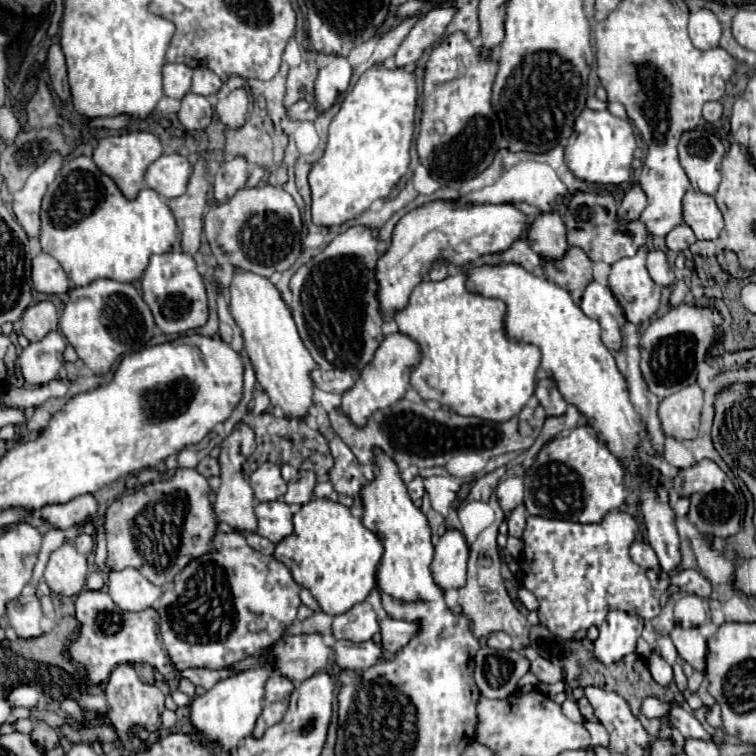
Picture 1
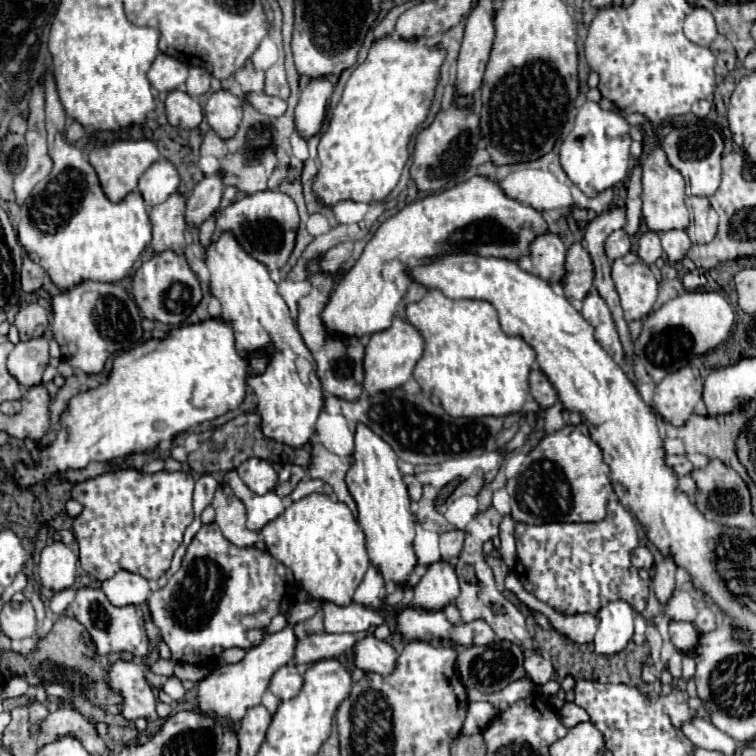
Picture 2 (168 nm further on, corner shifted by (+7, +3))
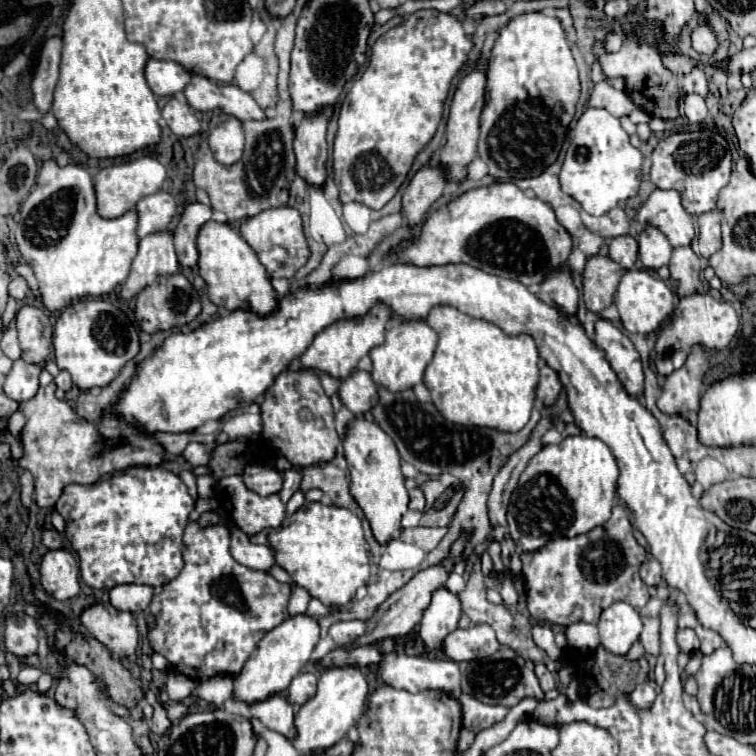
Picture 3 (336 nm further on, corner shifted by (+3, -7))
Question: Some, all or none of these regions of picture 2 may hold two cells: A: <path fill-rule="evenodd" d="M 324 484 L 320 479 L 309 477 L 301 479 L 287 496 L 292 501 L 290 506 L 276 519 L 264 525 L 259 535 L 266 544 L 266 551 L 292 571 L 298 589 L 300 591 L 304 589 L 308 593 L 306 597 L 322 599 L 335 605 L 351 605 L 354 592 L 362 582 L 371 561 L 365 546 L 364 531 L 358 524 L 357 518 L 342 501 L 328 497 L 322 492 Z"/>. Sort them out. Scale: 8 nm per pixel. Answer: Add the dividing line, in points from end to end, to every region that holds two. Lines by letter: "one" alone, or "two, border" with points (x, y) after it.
A: two, border (321, 492), (311, 492), (292, 502)

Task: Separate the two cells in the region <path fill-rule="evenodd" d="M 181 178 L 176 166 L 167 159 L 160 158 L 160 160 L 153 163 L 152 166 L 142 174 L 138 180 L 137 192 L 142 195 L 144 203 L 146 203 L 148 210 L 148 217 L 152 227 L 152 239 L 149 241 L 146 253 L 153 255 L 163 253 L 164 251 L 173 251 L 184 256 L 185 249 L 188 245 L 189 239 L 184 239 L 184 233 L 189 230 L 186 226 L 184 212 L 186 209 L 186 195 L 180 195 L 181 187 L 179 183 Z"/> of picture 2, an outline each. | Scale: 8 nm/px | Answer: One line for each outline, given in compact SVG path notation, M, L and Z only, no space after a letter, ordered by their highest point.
M160 158L142 174L138 180L137 192L142 195L147 208L151 208L164 203L174 192L180 191L180 181L176 166Z
M174 192L164 203L149 208L152 239L147 246L148 255L173 251L184 256L189 242L189 239L184 239L184 233L189 233L189 230L184 218L186 195L181 193Z

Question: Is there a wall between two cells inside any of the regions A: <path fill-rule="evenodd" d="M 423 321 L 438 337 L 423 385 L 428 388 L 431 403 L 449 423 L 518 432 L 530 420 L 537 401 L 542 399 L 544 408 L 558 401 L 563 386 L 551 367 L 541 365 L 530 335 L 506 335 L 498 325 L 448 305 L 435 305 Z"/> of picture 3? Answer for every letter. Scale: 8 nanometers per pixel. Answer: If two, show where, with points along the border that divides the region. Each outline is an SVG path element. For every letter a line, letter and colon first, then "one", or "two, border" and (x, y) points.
A: two, border (540, 364), (538, 380), (534, 389), (536, 401)

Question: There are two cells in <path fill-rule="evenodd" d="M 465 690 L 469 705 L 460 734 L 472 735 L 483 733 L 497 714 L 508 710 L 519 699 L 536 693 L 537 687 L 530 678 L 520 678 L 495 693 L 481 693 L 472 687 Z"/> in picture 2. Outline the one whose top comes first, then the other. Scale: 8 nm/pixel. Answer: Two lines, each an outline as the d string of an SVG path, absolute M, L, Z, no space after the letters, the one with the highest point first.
M520 678L495 693L481 693L472 687L467 687L465 690L469 702L491 702L491 705L495 706L496 713L500 714L519 699L525 699L536 693L537 687L530 678Z
M469 702L460 734L483 733L496 716L495 706L491 705L491 702Z

